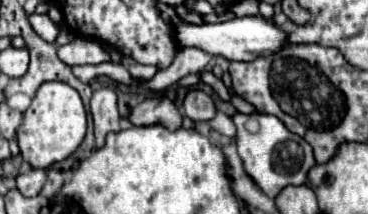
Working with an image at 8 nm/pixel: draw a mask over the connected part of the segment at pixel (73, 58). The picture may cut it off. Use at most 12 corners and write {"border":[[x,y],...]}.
{"border":[[75,37],[57,53],[71,67],[109,61],[101,43]]}

